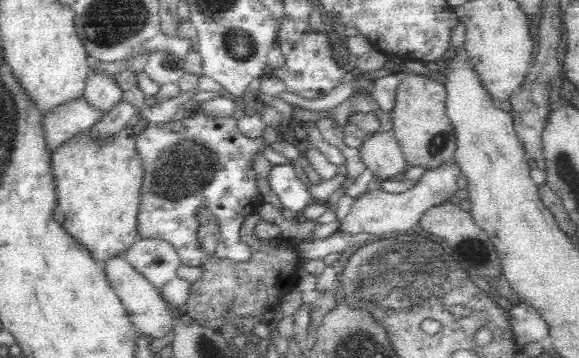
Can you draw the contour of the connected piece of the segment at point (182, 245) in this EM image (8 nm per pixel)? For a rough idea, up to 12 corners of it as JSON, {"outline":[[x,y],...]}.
{"outline":[[231,117],[149,122],[138,234],[202,267],[198,207],[216,258],[244,263],[244,221],[263,205],[266,146]]}

